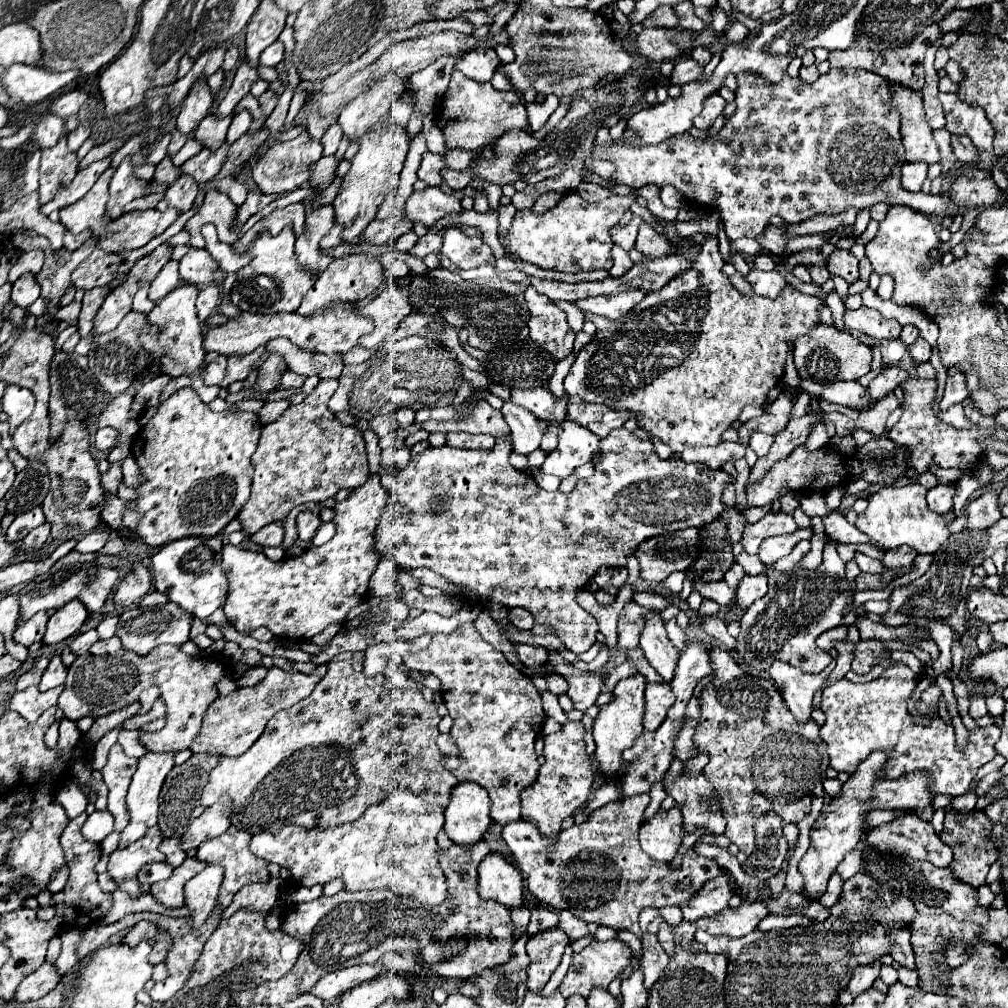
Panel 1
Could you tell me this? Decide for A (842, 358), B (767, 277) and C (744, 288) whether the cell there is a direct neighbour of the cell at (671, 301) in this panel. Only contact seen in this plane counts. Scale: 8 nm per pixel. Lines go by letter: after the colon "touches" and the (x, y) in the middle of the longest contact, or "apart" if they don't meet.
A: touches (803, 334)
B: touches (771, 298)
C: touches (738, 290)

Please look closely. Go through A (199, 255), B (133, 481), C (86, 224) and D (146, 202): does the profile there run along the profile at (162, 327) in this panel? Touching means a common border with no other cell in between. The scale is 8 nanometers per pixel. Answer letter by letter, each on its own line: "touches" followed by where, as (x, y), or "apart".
A: touches (191, 284)
B: apart
C: apart
D: apart

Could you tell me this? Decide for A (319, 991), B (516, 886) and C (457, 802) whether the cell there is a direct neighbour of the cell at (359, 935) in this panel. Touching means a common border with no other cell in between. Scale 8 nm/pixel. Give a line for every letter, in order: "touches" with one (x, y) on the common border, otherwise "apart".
A: touches (338, 969)
B: touches (478, 887)
C: touches (468, 844)

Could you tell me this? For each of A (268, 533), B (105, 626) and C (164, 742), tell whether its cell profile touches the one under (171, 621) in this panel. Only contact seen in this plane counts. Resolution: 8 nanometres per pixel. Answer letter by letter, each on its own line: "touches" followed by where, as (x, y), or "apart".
A: apart
B: touches (117, 623)
C: touches (144, 655)

